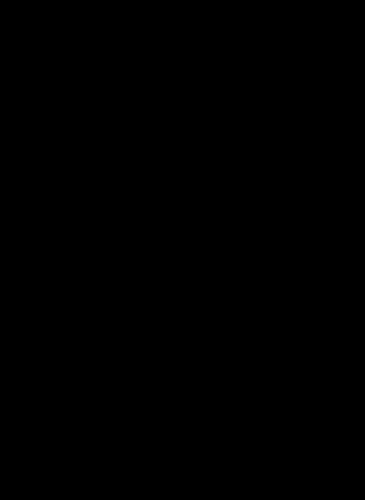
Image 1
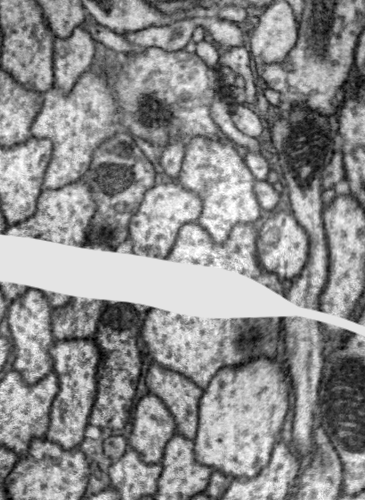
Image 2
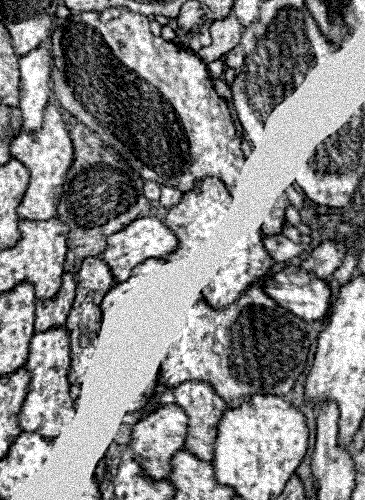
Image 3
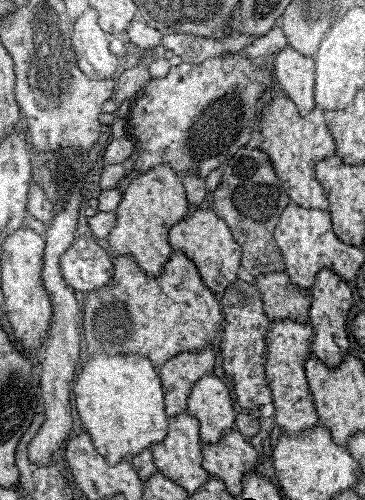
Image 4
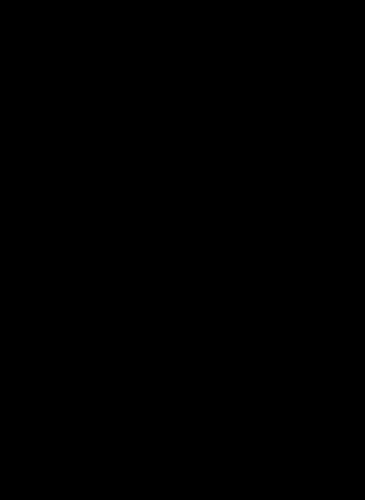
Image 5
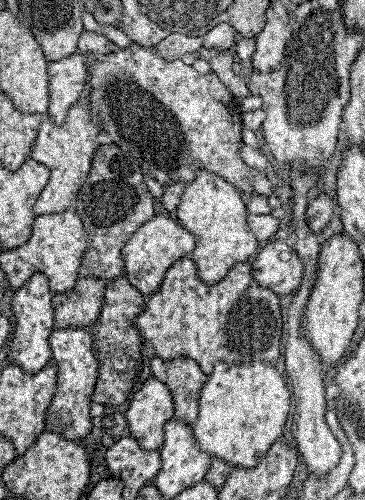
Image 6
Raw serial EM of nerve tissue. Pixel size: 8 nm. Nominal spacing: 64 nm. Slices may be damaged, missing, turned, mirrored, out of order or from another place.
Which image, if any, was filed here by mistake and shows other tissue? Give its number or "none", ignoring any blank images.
none

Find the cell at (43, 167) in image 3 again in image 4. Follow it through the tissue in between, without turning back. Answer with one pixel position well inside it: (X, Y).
(293, 143)

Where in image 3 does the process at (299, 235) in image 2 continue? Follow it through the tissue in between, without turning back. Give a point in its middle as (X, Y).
(306, 303)

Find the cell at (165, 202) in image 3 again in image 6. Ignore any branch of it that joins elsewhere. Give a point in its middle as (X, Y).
(172, 195)

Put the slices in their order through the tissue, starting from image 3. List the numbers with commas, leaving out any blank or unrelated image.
3, 6, 4, 2

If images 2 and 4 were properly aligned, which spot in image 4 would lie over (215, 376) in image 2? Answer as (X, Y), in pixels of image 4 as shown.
(144, 351)

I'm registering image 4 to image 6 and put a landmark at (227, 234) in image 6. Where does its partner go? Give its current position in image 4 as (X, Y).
(137, 234)

